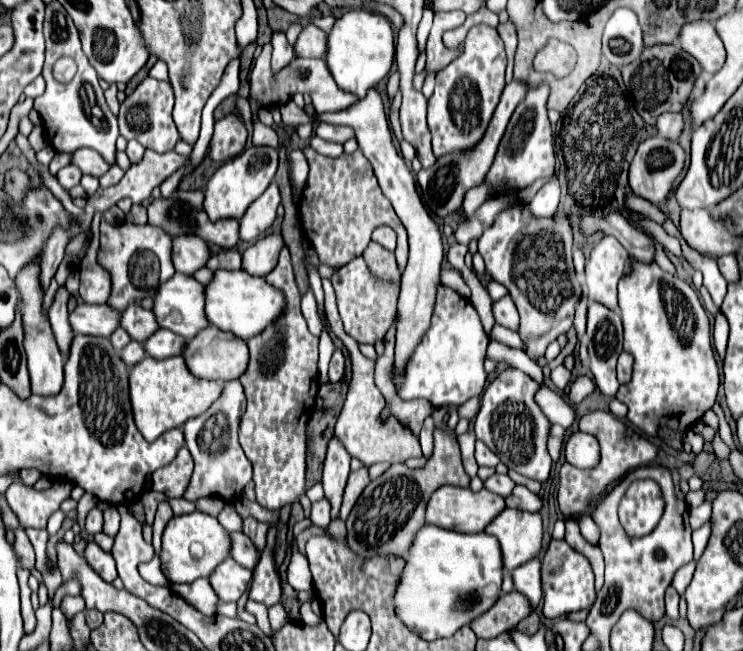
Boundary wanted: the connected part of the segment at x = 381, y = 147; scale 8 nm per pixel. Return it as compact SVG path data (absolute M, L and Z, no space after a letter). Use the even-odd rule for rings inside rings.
M369 88L365 98L359 98L355 104L351 104L345 110L319 114L319 122L353 128L355 138L359 142L359 150L371 162L383 194L391 200L401 224L405 226L409 234L409 262L401 276L401 294L399 294L399 304L397 304L399 322L397 322L397 342L395 342L395 364L401 370L401 364L409 360L409 352L413 352L417 340L421 340L421 332L429 326L429 316L433 312L433 288L437 288L437 284L441 282L439 270L441 270L441 260L445 256L441 232L435 220L429 216L429 212L421 204L413 174L409 172L405 160L399 156L399 152L393 146L389 122L387 122L377 88Z

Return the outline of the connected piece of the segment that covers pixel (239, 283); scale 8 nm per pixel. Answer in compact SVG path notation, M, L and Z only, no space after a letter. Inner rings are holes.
M215 270L211 282L205 284L205 316L209 324L233 332L243 340L271 324L271 320L281 314L281 308L285 308L285 304L279 290L267 284L265 278L249 276L241 270Z

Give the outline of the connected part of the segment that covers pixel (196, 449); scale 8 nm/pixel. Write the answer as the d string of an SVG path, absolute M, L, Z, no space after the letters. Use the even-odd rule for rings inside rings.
M239 380L223 382L221 396L199 416L189 418L183 424L185 444L195 460L195 470L185 492L187 500L199 500L203 496L221 496L225 502L235 502L241 498L241 490L247 482L251 482L251 464L241 452L237 440L239 420L245 412L245 394Z

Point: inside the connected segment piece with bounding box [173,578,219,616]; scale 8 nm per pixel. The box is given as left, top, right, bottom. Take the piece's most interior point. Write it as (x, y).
(199, 593)

